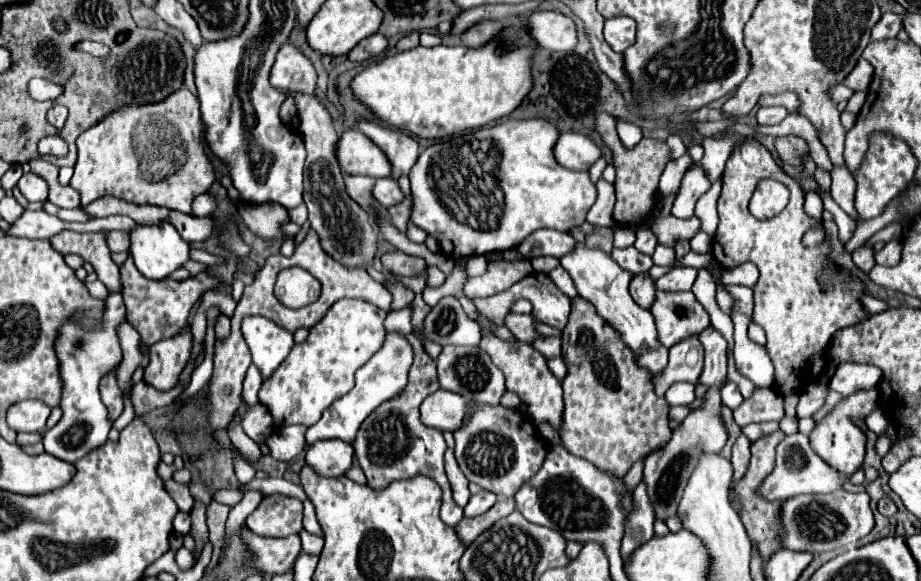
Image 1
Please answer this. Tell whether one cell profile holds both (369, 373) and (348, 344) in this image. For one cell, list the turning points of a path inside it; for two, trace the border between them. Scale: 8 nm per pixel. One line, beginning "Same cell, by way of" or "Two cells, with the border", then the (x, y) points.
Two cells, with the border (310, 426), (316, 424), (322, 417), (322, 414), (336, 400), (339, 400), (352, 390), (355, 386), (355, 373), (382, 348), (387, 334)

